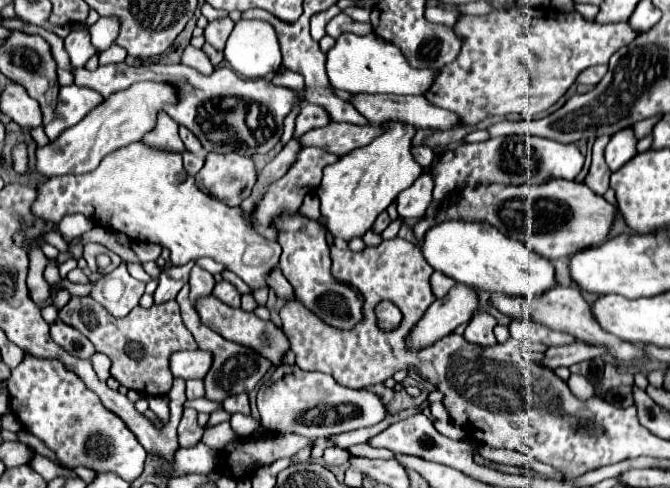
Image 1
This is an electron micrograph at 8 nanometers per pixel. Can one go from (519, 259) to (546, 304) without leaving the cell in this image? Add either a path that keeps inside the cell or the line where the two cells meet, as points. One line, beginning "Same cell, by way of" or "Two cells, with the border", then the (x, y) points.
Two cells, with the border (494, 293), (527, 298), (530, 301), (558, 286)

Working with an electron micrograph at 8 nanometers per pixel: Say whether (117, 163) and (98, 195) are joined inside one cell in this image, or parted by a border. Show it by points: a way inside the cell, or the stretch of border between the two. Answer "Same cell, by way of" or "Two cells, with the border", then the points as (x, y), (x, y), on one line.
Same cell, by way of (108, 179)

